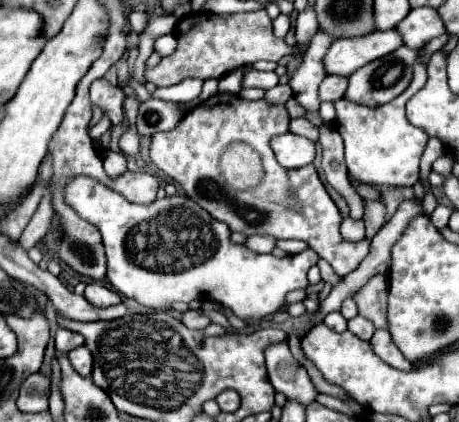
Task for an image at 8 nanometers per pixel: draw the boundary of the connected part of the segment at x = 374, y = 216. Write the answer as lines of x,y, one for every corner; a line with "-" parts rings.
365,201
365,227
367,227
367,239
371,239
385,223
385,207
381,201

